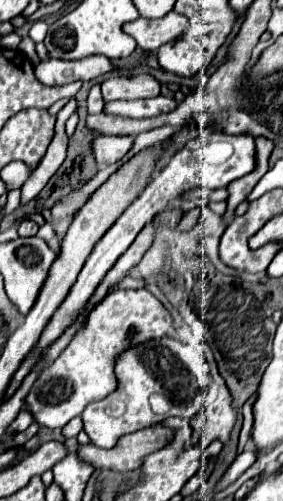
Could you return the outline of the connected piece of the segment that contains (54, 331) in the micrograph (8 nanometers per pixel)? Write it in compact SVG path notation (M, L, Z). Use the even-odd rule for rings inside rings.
M216 129L216 133L200 135L200 137L190 139L180 151L176 151L168 159L166 167L154 177L154 181L142 191L142 195L120 215L120 219L96 243L94 251L86 259L86 265L82 267L74 287L70 289L68 297L64 299L64 303L58 307L58 311L50 319L50 323L44 329L44 333L42 333L38 343L40 345L48 345L48 341L56 339L74 321L74 317L82 311L82 307L86 305L86 301L90 299L90 295L94 293L98 283L104 279L108 269L132 245L132 241L142 231L142 227L148 221L152 221L152 217L156 213L160 213L170 201L174 201L182 191L190 191L190 189L196 189L196 187L202 187L206 191L220 189L220 187L226 187L230 181L250 173L252 169L254 169L254 139L252 139L252 135L244 135L244 133L242 135L228 135L228 133L220 131L220 129Z

